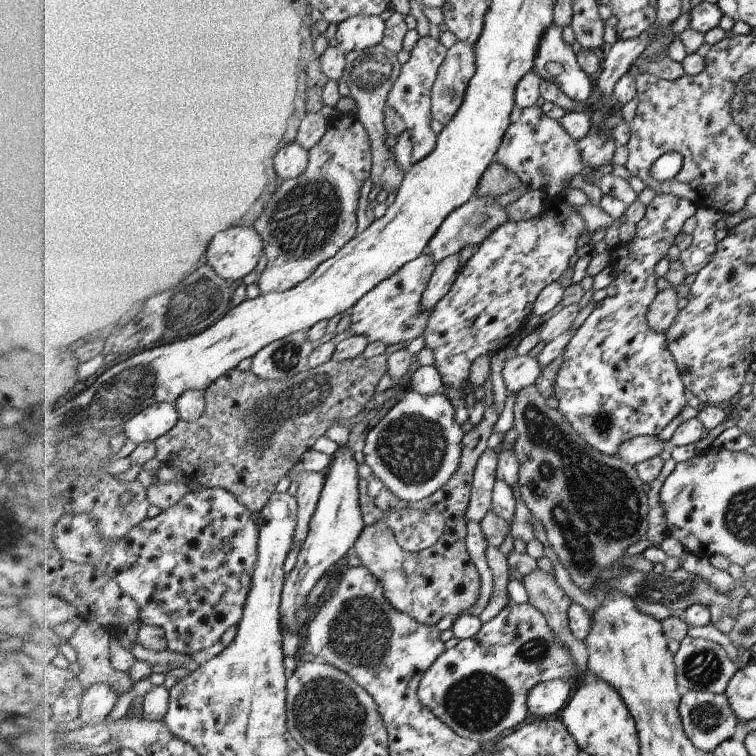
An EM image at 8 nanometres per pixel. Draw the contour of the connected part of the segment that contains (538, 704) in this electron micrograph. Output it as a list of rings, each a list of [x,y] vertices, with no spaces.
[[[552,680],[536,685],[528,697],[532,716],[546,718],[564,710],[570,698],[570,686],[571,683],[565,680]]]

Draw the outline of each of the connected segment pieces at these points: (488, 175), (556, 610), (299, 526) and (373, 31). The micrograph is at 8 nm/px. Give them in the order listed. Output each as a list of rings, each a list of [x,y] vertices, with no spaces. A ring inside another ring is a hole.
[[[495,160],[486,169],[480,179],[479,187],[474,196],[490,196],[495,198],[501,194],[506,194],[510,190],[521,190],[525,188],[523,182],[508,168],[498,164]]]
[[[536,568],[530,574],[522,577],[528,603],[546,616],[555,634],[571,648],[575,662],[579,664],[579,672],[576,673],[575,679],[588,677],[588,650],[584,642],[576,640],[570,632],[567,612],[573,602],[556,583],[554,573],[550,574],[550,572]]]
[[[307,472],[302,476],[299,487],[295,495],[298,504],[298,514],[296,517],[296,532],[292,540],[291,548],[302,546],[309,530],[309,522],[316,510],[320,493],[326,482],[326,472]]]
[[[358,15],[337,24],[334,40],[336,40],[336,47],[347,54],[379,45],[384,30],[385,22],[380,15]]]

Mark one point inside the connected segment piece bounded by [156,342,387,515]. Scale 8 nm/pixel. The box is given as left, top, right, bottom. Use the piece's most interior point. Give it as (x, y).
(254, 430)

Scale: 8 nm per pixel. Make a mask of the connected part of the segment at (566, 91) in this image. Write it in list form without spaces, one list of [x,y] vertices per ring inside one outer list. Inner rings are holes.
[[[555,24],[543,34],[542,44],[539,48],[539,54],[535,60],[535,69],[536,74],[539,74],[542,79],[546,79],[552,84],[560,87],[560,90],[564,95],[568,96],[571,102],[574,102],[576,106],[581,105],[581,110],[583,105],[588,102],[590,98],[590,92],[592,92],[592,84],[590,83],[589,75],[583,70],[583,67],[579,65],[578,55],[574,53],[572,46],[564,42],[561,27],[556,26]],[[548,64],[558,64],[554,68],[554,74],[548,72]]]

